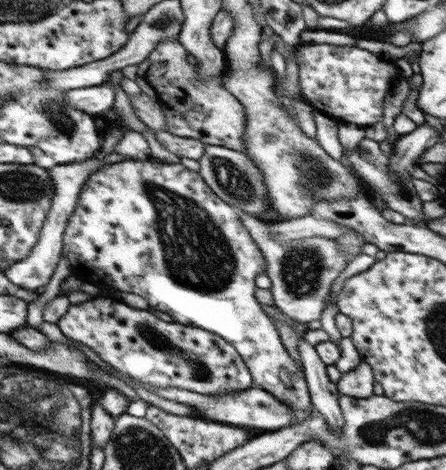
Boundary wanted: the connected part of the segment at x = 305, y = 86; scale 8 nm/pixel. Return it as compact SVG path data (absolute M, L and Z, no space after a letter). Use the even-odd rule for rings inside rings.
M297 45L299 85L303 99L318 112L345 124L368 127L384 119L384 98L400 78L394 61L352 46Z

